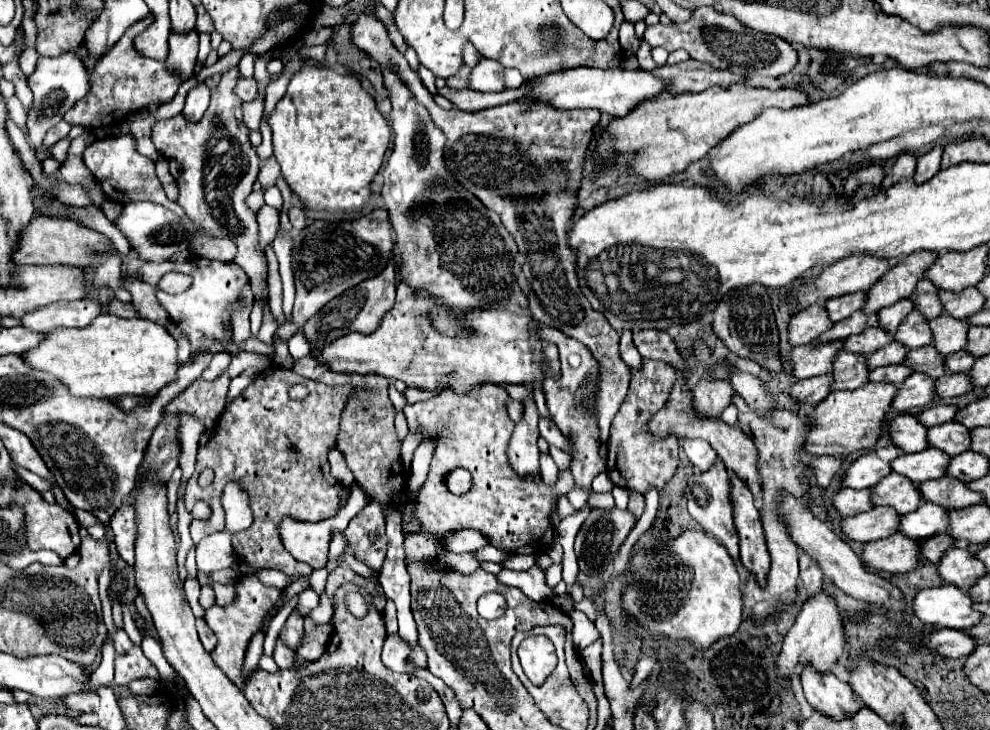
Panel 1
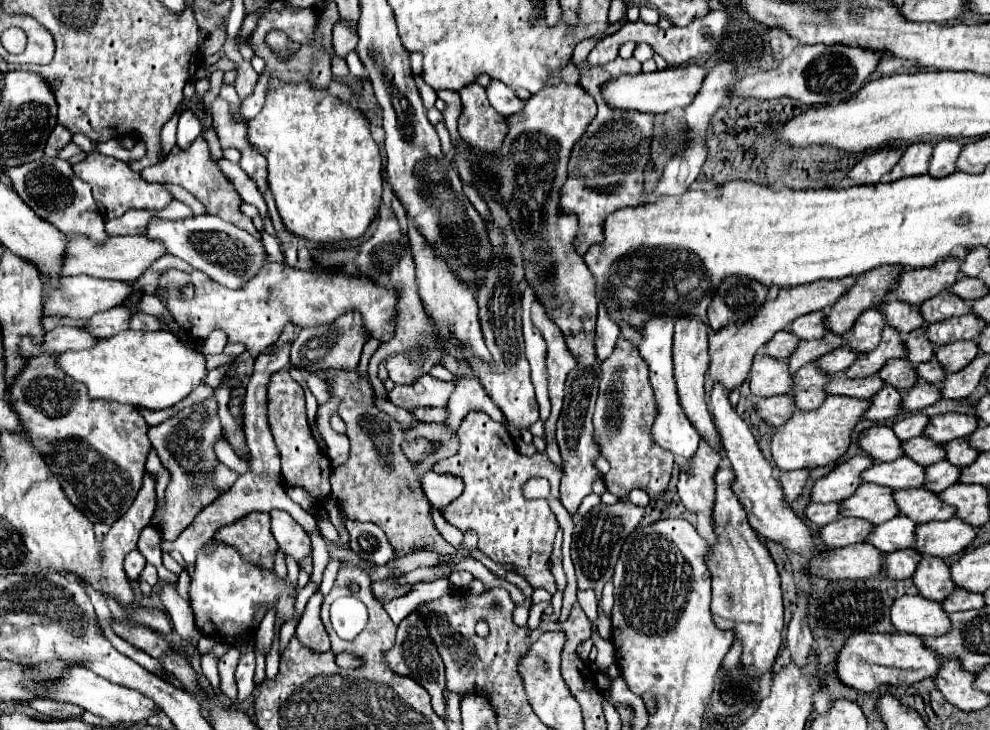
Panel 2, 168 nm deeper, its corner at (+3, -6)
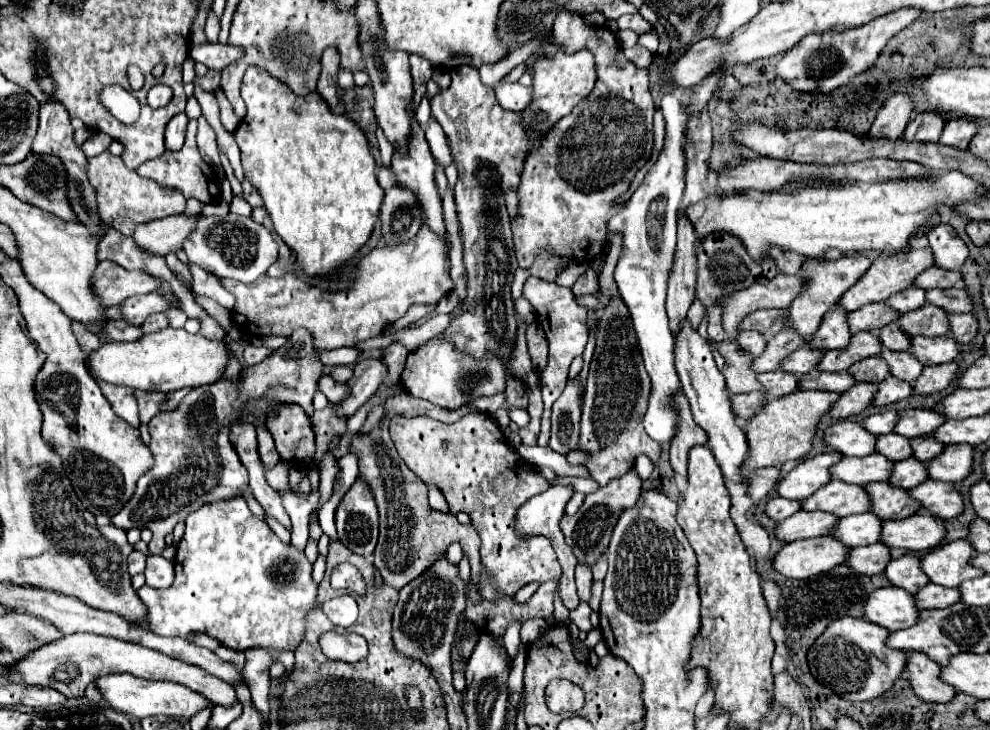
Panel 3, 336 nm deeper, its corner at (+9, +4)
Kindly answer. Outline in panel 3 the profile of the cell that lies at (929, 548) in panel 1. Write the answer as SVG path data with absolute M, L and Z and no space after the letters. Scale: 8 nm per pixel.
M882 541L876 545L856 547L848 555L848 565L854 567L858 573L864 573L864 575L884 573L888 561L890 561L890 547L882 545Z

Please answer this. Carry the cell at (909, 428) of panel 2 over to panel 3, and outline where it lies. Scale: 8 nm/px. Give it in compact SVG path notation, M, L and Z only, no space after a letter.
M882 411L882 413L870 415L870 417L864 421L864 427L866 427L870 433L876 433L876 435L892 433L894 427L896 427L896 417L898 417L898 411Z

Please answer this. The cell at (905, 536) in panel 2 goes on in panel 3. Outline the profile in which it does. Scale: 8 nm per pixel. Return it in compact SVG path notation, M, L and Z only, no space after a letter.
M872 511L852 517L842 517L832 531L832 535L848 547L878 543L880 533L882 533L882 519L876 517L876 513Z

